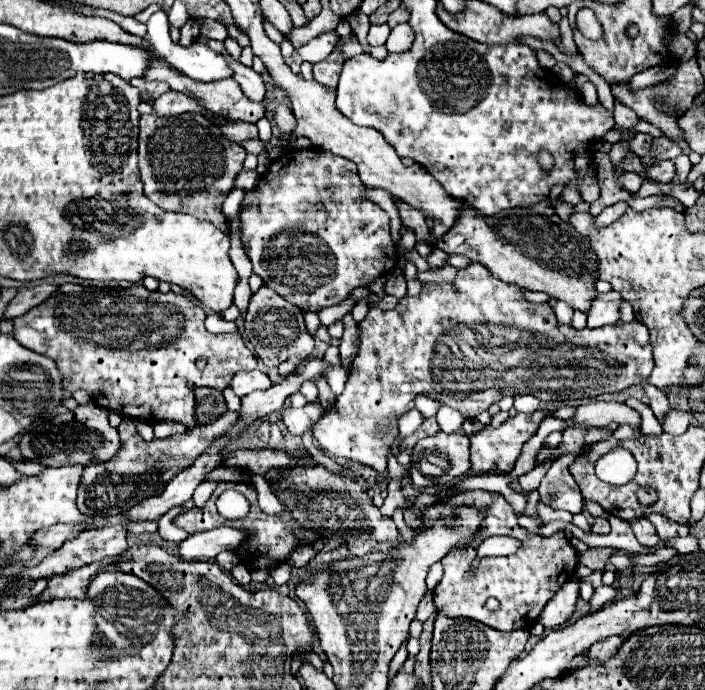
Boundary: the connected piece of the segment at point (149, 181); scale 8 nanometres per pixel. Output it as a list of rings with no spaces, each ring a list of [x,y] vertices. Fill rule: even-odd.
[[[187,112],[179,116],[141,116],[139,168],[145,196],[163,210],[185,212],[199,220],[209,220],[225,234],[229,234],[229,222],[223,216],[221,206],[233,188],[237,174],[243,170],[245,156],[245,148],[229,142],[221,128],[203,114]]]

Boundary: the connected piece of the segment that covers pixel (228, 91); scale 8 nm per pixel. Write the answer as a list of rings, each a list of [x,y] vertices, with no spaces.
[[[153,56],[153,60],[149,62],[147,70],[143,72],[143,78],[145,78],[145,80],[167,82],[171,90],[195,98],[205,110],[209,110],[209,112],[213,112],[213,114],[219,114],[219,116],[225,116],[225,118],[229,118],[229,120],[239,120],[239,122],[251,122],[251,124],[255,124],[255,122],[259,122],[259,120],[265,116],[265,106],[263,106],[261,102],[249,100],[233,78],[217,80],[217,82],[197,82],[197,80],[191,80],[189,76],[181,74],[181,72],[175,70],[173,66],[169,66],[167,62],[157,60],[155,56]]]

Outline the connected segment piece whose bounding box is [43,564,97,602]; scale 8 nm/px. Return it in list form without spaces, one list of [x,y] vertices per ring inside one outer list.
[[[89,564],[75,572],[69,572],[69,576],[53,576],[51,580],[47,580],[49,586],[43,592],[43,598],[47,602],[53,598],[83,598],[93,574],[97,574],[95,566]]]

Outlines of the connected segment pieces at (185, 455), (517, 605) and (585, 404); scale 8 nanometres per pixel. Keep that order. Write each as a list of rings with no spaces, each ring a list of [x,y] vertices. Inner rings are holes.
[[[227,412],[219,416],[215,422],[205,424],[205,426],[195,426],[193,430],[185,434],[173,434],[169,438],[155,438],[151,442],[145,442],[137,434],[137,420],[123,418],[123,422],[117,428],[121,436],[121,448],[119,452],[103,462],[103,464],[91,464],[85,466],[81,484],[79,484],[79,496],[77,496],[77,506],[83,510],[85,516],[99,516],[99,518],[109,518],[117,516],[123,510],[129,510],[133,504],[137,506],[145,498],[157,496],[163,492],[163,488],[187,466],[195,462],[195,456],[203,452],[203,448],[209,448],[215,438],[227,432],[231,424],[235,424],[237,412]]]
[[[463,492],[455,498],[451,498],[447,504],[431,506],[425,510],[421,520],[431,520],[431,516],[439,516],[439,512],[451,512],[451,508],[459,508],[459,504],[475,506],[475,508],[487,508],[487,520],[483,522],[483,528],[475,534],[475,540],[471,542],[471,548],[465,548],[463,552],[451,552],[451,556],[443,558],[445,576],[439,582],[439,586],[433,590],[435,594],[435,606],[439,614],[451,616],[451,618],[471,618],[477,622],[483,622],[485,626],[491,626],[495,630],[511,632],[517,628],[531,628],[535,620],[539,618],[545,604],[553,598],[553,594],[573,578],[579,554],[569,544],[569,538],[563,532],[553,534],[551,538],[541,538],[537,534],[527,532],[517,524],[517,516],[511,508],[511,504],[495,492]],[[489,536],[511,536],[521,540],[523,550],[517,550],[511,556],[505,558],[481,558],[479,566],[473,570],[471,564],[477,556],[477,546],[489,538]],[[487,598],[499,600],[499,610],[491,612],[485,608]]]
[[[583,400],[575,414],[565,422],[565,426],[573,426],[573,424],[585,424],[585,426],[607,426],[611,422],[617,424],[631,424],[635,428],[641,426],[641,416],[619,402],[599,402],[599,400]]]

